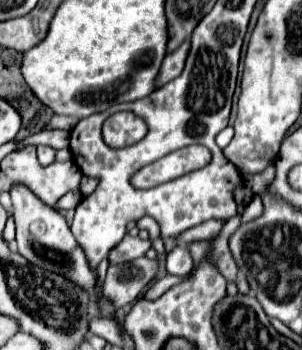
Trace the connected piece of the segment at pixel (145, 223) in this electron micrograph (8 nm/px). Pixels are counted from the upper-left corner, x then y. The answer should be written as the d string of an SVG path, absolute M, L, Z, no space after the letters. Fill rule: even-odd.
M142 217L137 220L137 226L139 229L146 229L146 231L148 231L153 249L156 249L158 257L164 257L164 245L162 245L162 241L160 241L160 225L156 223L156 219L152 219L152 217Z

